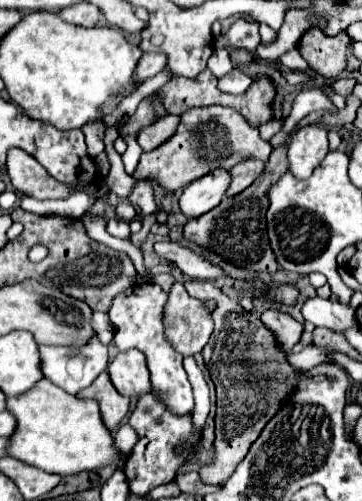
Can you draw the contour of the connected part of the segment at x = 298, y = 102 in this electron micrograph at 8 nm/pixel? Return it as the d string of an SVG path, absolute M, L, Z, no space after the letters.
M301 90L293 100L293 110L291 110L283 130L271 138L271 144L273 146L283 144L293 133L293 128L297 126L297 122L300 122L301 118L307 116L309 112L317 112L317 110L323 110L329 114L337 112L335 104L327 96L323 96L321 90Z

